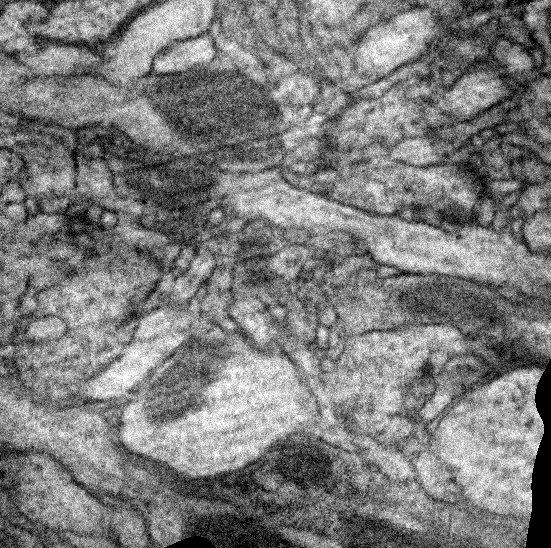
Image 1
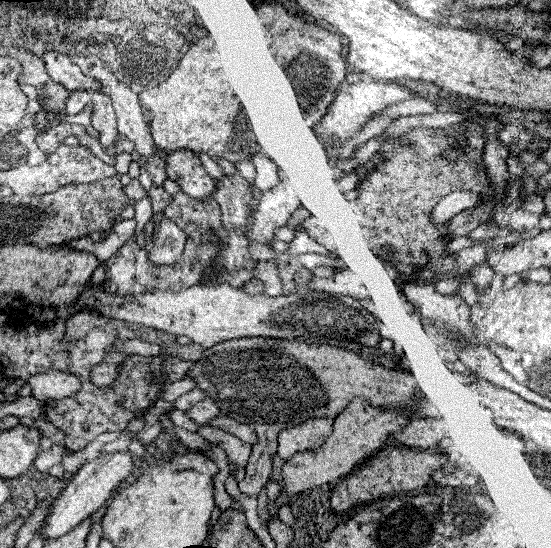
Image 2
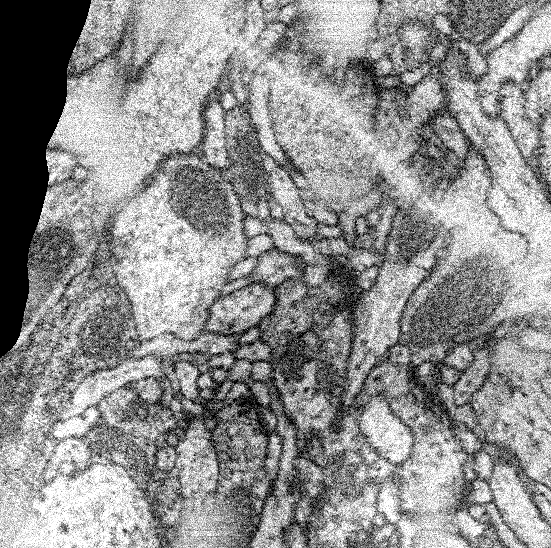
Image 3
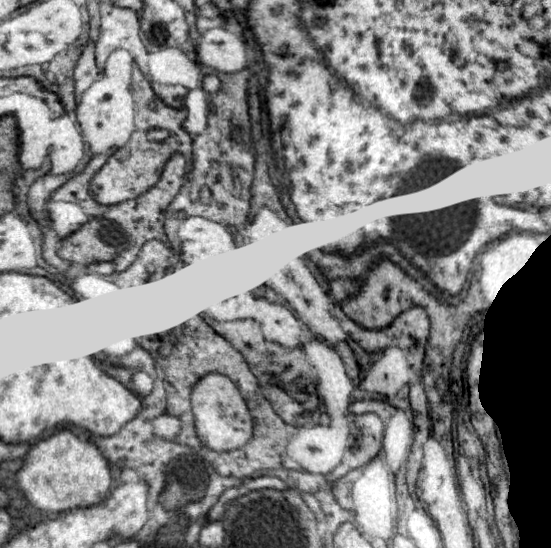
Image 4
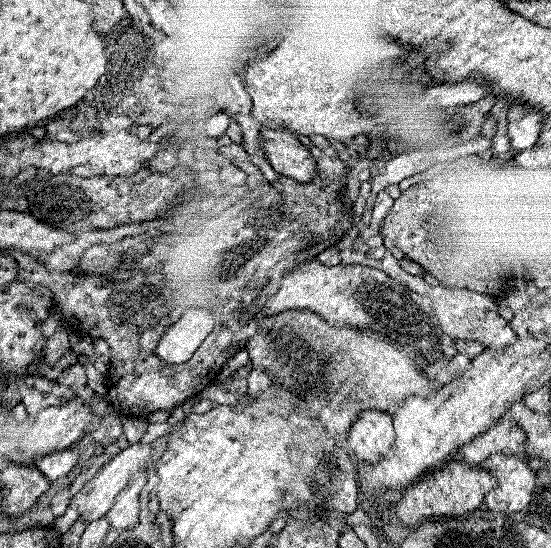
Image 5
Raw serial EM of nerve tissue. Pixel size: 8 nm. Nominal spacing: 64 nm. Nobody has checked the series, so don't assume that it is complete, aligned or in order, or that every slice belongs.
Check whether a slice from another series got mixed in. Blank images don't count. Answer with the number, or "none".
4

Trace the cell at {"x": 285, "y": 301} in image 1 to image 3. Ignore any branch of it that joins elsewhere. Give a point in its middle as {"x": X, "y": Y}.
{"x": 259, "y": 350}

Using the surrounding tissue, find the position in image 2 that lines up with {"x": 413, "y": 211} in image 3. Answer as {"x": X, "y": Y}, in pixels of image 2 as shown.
{"x": 332, "y": 305}

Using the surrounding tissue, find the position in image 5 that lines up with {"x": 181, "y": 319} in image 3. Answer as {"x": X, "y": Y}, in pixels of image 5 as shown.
{"x": 267, "y": 109}

